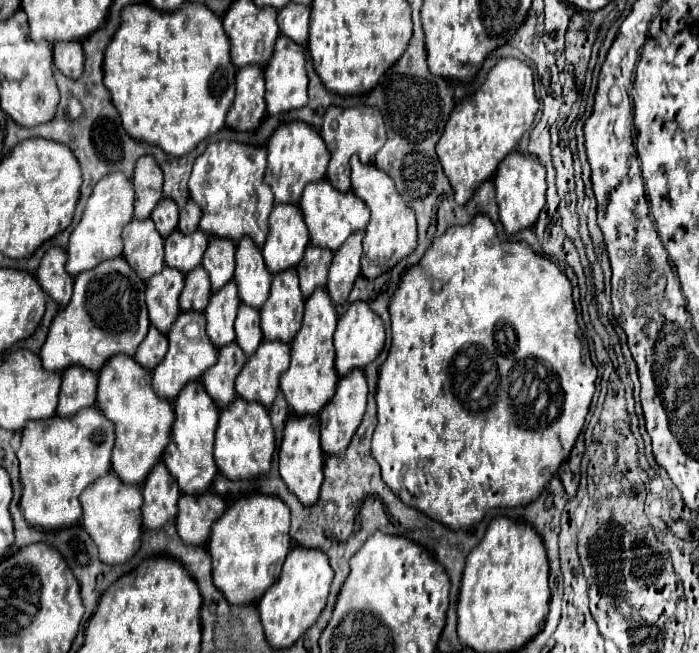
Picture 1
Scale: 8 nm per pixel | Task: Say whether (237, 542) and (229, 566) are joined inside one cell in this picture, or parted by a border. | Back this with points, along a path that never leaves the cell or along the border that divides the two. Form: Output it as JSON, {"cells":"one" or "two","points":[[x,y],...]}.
{"cells":"one","points":[[238,559]]}

